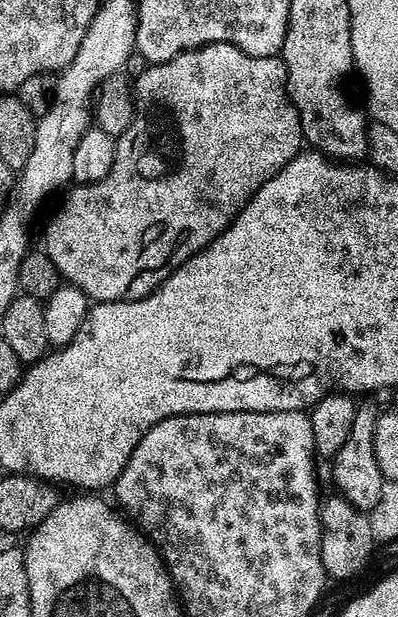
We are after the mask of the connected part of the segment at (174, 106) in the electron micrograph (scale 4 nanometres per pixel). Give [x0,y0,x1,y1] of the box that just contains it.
[42,43,304,303]

